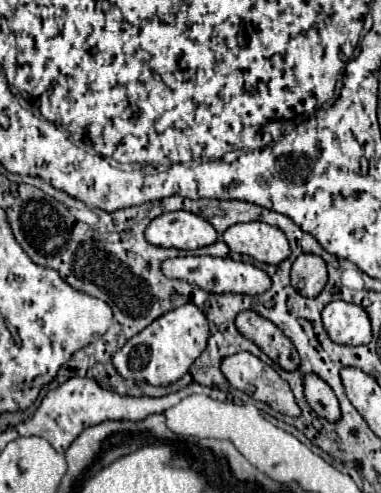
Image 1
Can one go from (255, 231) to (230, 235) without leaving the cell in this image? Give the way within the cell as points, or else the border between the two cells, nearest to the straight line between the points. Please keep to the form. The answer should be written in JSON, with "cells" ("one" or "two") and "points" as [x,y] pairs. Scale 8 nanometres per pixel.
{"cells":"one","points":[[242,230]]}

